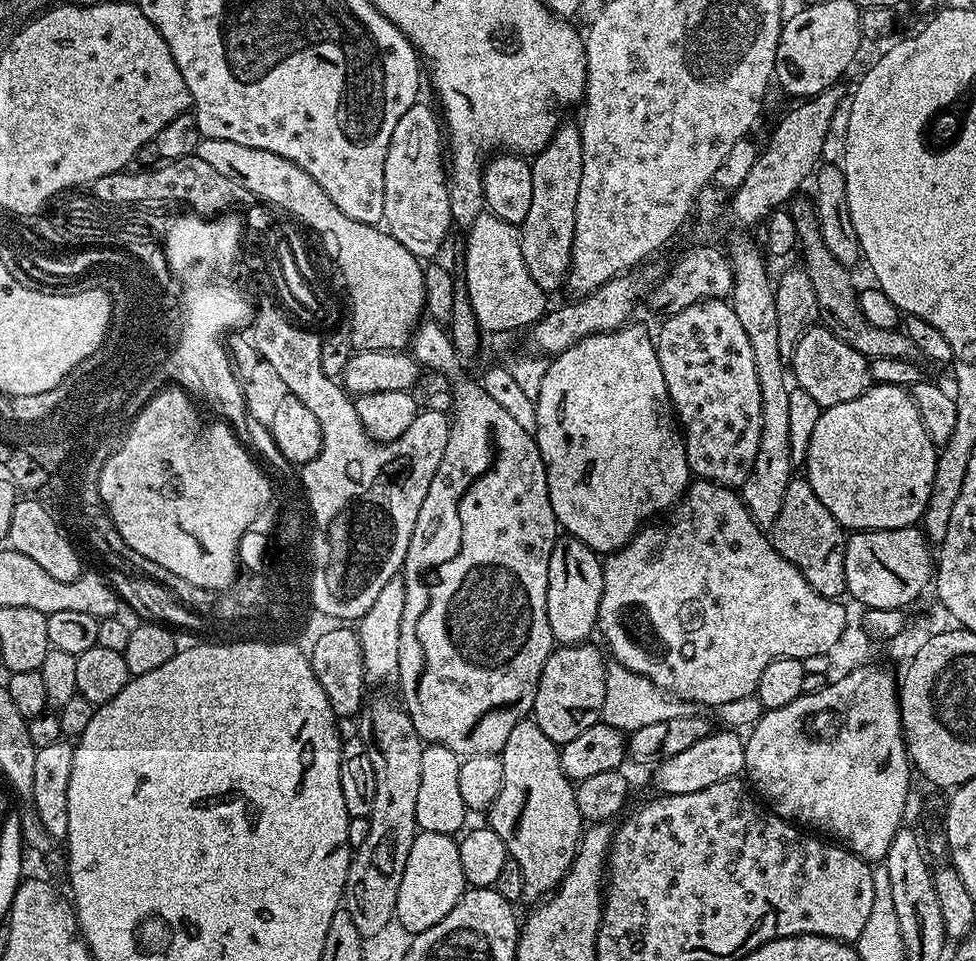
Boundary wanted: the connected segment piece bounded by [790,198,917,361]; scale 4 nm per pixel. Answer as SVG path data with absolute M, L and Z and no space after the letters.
M800 199L791 201L790 211L794 220L798 252L799 255L804 255L802 267L814 285L814 294L818 298L818 310L823 327L829 328L835 336L842 338L846 346L854 346L854 350L858 350L858 354L867 356L869 361L878 358L913 359L917 355L917 350L914 342L910 342L907 331L900 328L881 330L880 327L870 326L870 322L866 322L866 314L862 314L857 285L852 285L853 273L842 266L834 258L834 254L830 254L826 242L822 242L822 230L818 226L815 203L811 199Z

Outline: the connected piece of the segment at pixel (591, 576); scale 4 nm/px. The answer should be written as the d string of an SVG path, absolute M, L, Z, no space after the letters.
M564 534L559 537L550 554L550 574L546 590L546 610L550 618L552 639L557 645L582 644L589 639L591 632L597 631L598 606L602 602L602 586L604 585L604 565L601 557L590 546L586 546L578 538Z

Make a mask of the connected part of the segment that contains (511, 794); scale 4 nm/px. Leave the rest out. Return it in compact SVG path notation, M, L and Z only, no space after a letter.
M522 719L518 726L514 726L514 730L510 730L510 738L506 738L506 746L503 752L499 753L499 758L502 764L502 788L486 812L486 824L495 830L498 838L502 838L509 857L522 868L523 899L539 902L555 892L564 875L570 870L580 845L582 821L578 814L576 789L573 781L569 780L562 770L560 748L553 740L546 738L546 734L542 734L535 719Z

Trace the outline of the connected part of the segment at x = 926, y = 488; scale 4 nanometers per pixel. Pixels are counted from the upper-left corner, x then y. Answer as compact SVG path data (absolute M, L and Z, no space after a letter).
M873 383L858 398L850 402L838 402L838 406L823 409L818 418L818 426L814 426L814 434L810 434L808 459L806 461L806 478L810 486L814 486L814 494L822 501L822 506L834 514L836 521L845 530L871 530L874 528L910 528L923 517L926 506L930 502L930 492L934 486L938 445L926 434L926 426L922 422L922 414L918 414L918 406L912 400L908 388L899 388L893 384Z

